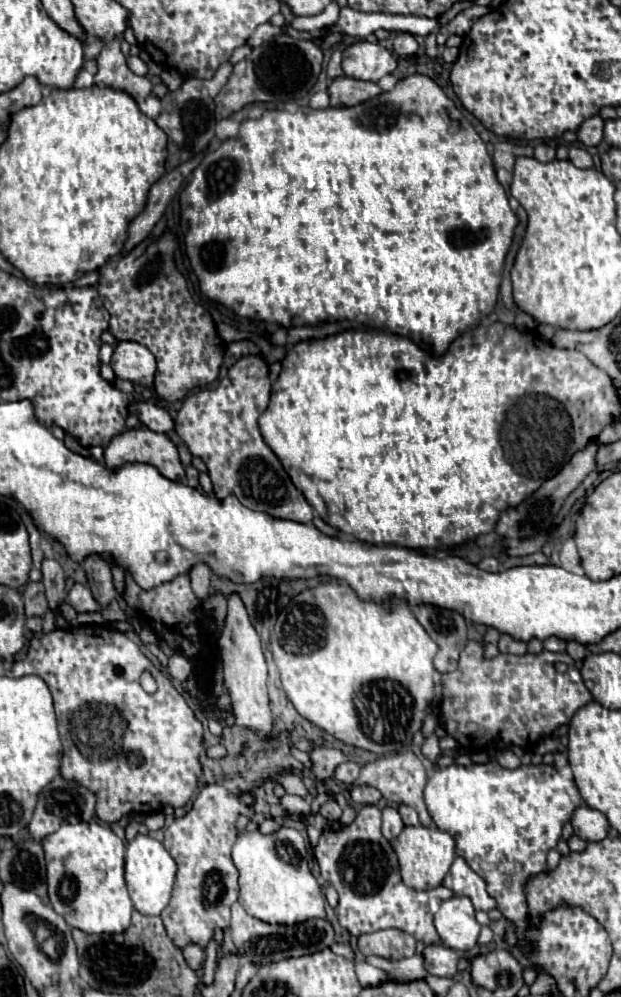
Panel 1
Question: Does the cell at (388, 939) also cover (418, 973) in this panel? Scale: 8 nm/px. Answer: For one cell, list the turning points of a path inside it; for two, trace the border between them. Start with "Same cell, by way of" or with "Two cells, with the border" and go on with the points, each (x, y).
Two cells, with the border (365, 958), (367, 956), (378, 956), (385, 957), (386, 959), (400, 960), (413, 957), (414, 955), (417, 955), (419, 952)

